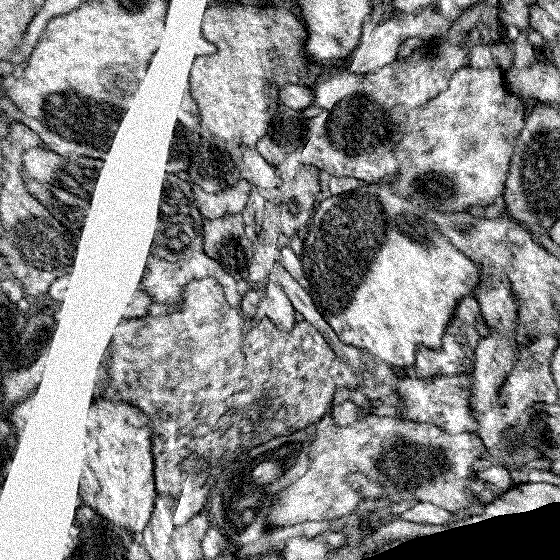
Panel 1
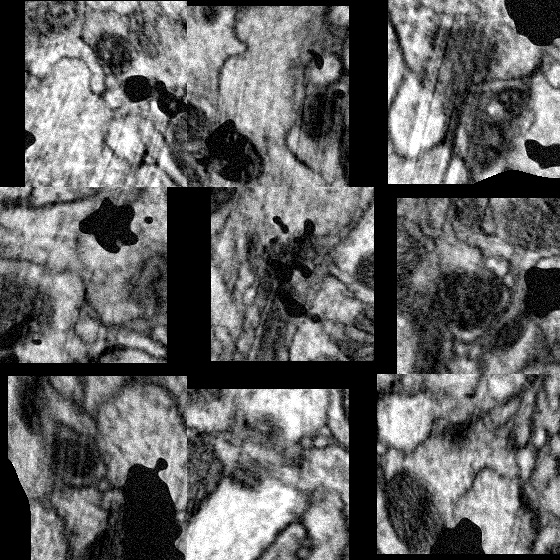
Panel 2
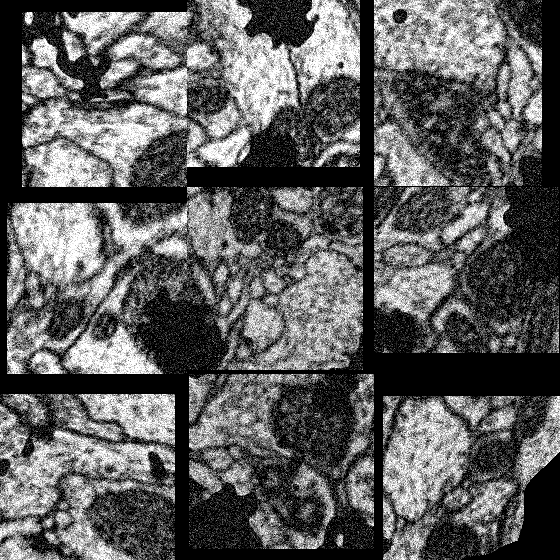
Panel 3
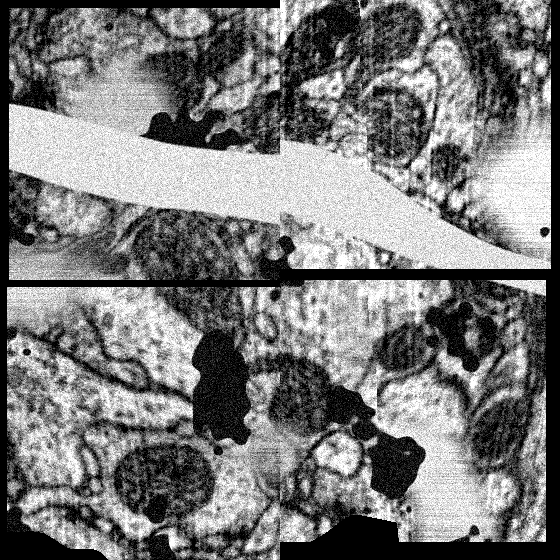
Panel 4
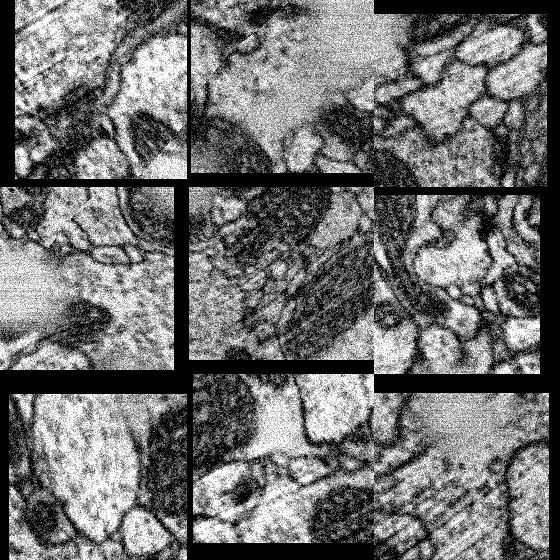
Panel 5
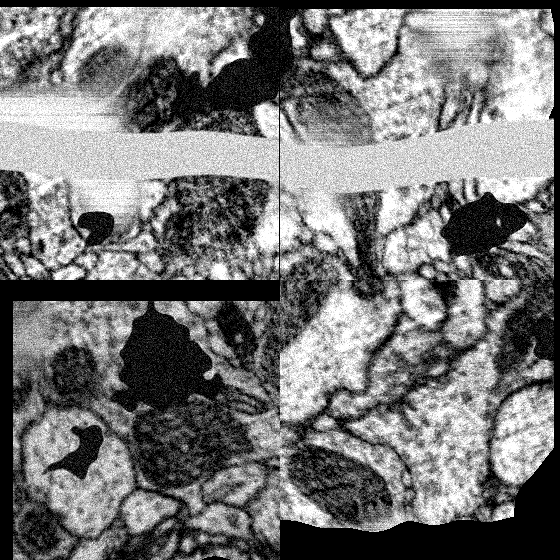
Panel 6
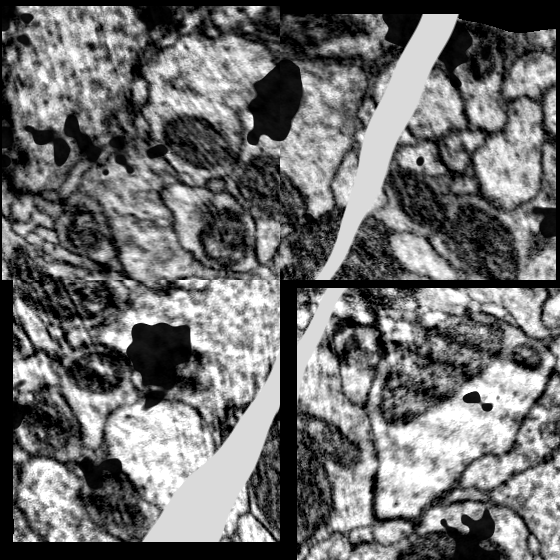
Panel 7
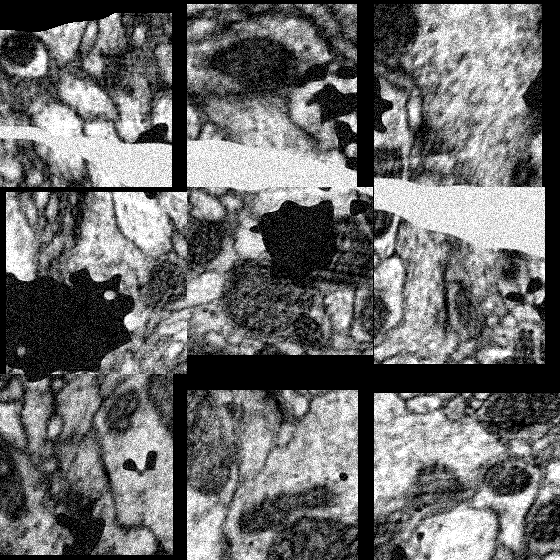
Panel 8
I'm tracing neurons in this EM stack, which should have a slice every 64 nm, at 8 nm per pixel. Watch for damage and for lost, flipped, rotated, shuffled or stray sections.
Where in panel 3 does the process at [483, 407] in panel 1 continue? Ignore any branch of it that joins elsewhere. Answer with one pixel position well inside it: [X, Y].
[20, 401]

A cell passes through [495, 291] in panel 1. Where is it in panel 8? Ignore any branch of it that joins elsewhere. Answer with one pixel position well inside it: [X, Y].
[78, 400]

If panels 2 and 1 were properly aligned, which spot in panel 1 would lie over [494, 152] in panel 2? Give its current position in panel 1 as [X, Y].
[252, 513]

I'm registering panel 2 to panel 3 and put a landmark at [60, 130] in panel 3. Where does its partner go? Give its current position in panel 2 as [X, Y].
[482, 462]

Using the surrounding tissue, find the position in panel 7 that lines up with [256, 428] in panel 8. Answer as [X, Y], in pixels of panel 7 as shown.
[357, 360]

